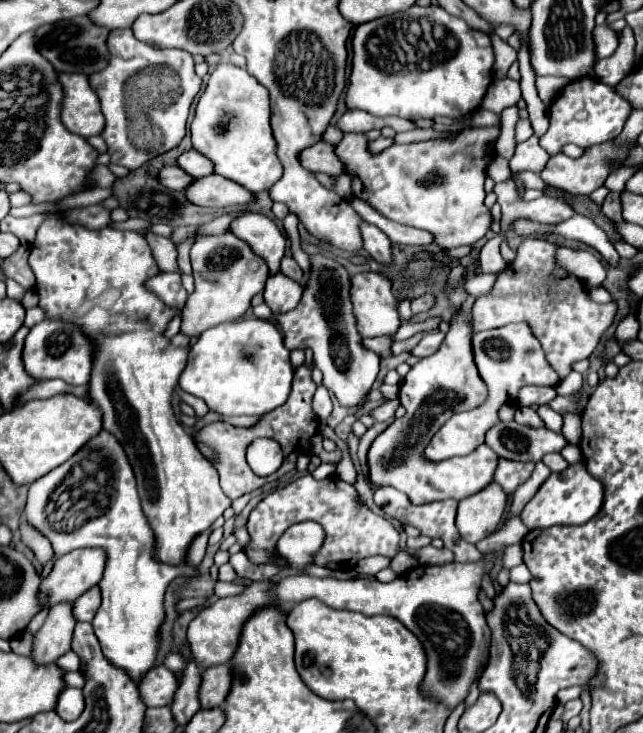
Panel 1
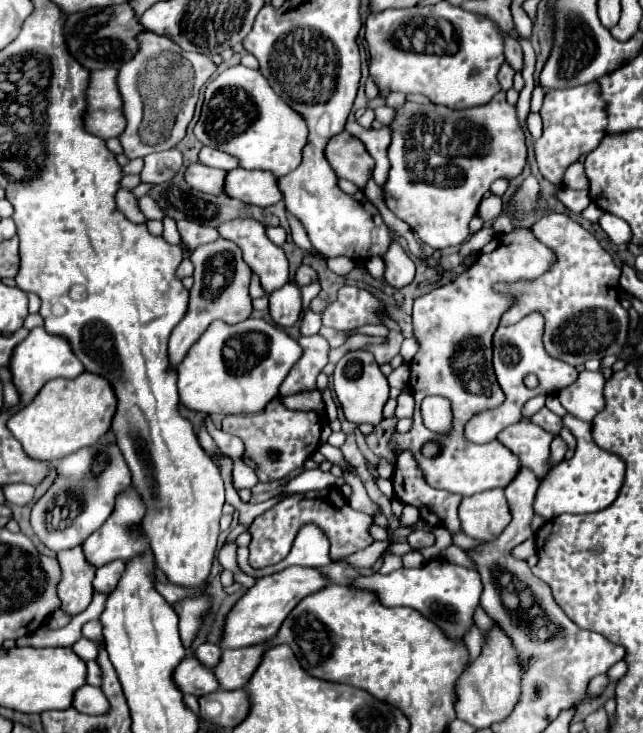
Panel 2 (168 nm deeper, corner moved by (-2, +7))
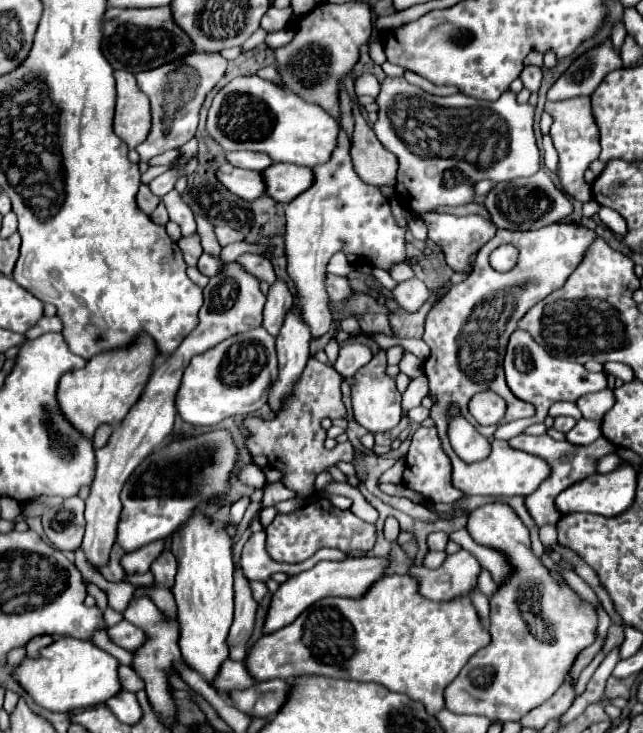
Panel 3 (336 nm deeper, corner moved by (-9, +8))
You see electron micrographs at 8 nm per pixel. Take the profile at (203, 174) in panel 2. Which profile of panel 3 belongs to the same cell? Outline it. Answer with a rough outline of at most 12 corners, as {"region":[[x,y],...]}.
{"region":[[225,163],[217,169],[221,185],[253,201],[265,191],[259,171]]}

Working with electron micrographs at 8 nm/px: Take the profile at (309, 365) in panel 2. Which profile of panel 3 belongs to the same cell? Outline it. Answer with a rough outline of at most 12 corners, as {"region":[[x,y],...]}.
{"region":[[311,357],[275,419],[247,417],[245,445],[305,497],[331,451],[321,419],[347,418],[343,377]]}

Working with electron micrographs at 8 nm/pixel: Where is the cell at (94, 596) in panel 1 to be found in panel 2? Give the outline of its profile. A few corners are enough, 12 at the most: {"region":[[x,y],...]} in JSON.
{"region":[[126,560],[100,566],[94,590],[112,592],[126,570]]}

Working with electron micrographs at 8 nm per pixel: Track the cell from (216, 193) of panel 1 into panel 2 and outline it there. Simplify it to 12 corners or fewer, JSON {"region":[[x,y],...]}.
{"region":[[230,170],[228,196],[254,206],[282,200],[268,170]]}

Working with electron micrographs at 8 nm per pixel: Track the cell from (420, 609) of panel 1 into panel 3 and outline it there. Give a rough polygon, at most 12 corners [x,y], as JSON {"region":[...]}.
{"region":[[461,549],[439,569],[413,565],[421,597],[473,593],[481,565]]}

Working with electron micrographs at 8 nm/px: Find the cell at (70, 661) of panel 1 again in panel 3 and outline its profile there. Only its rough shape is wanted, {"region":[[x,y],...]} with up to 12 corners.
{"region":[[117,623],[107,631],[115,645],[137,649],[145,641],[135,625]]}

